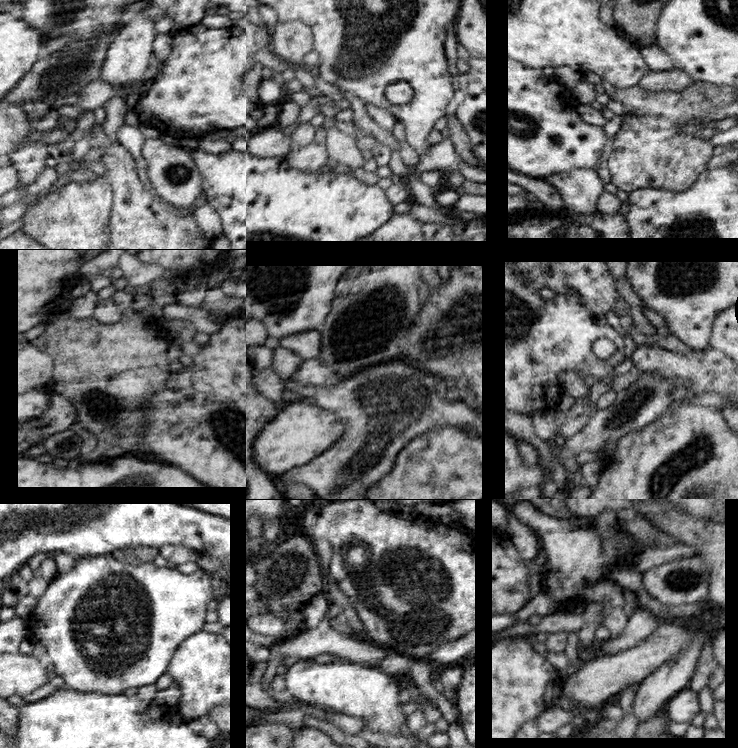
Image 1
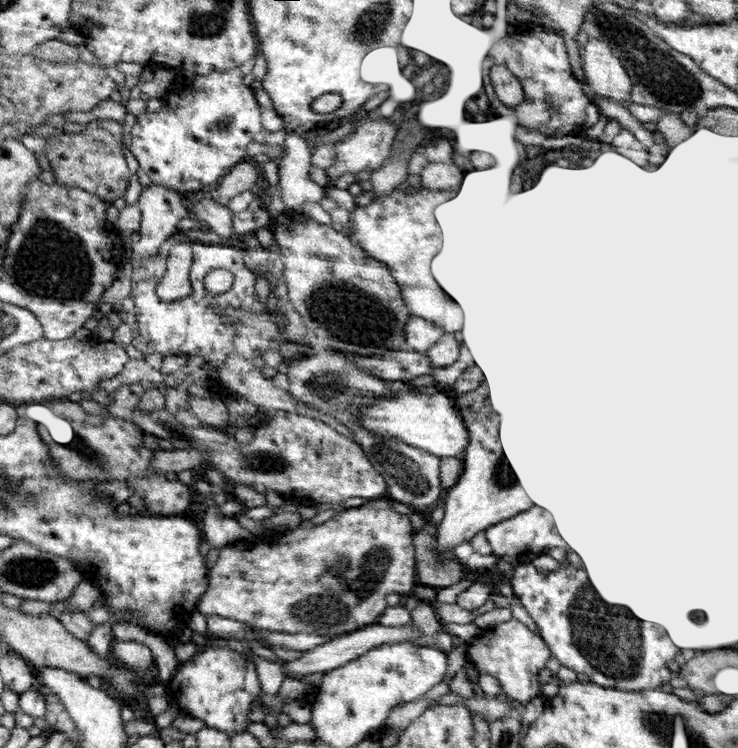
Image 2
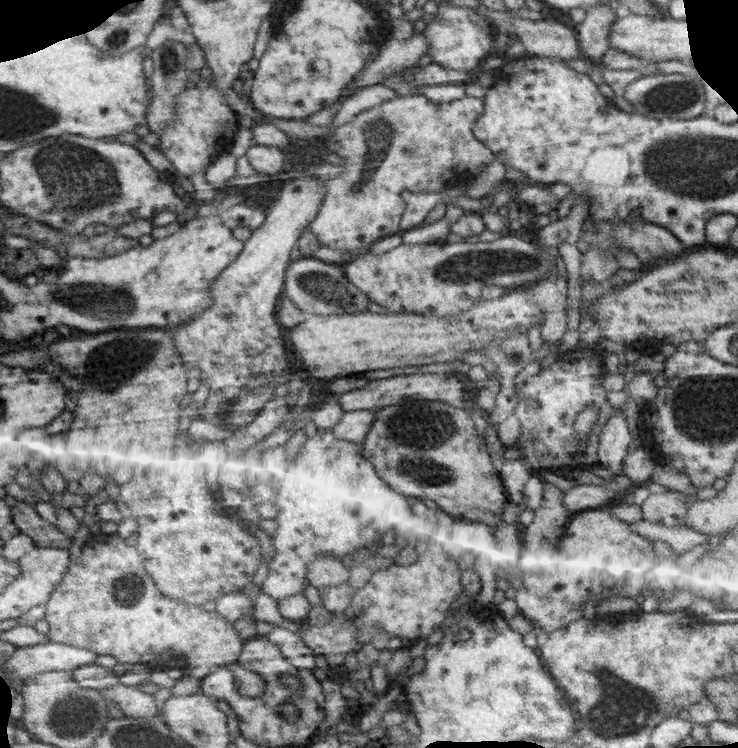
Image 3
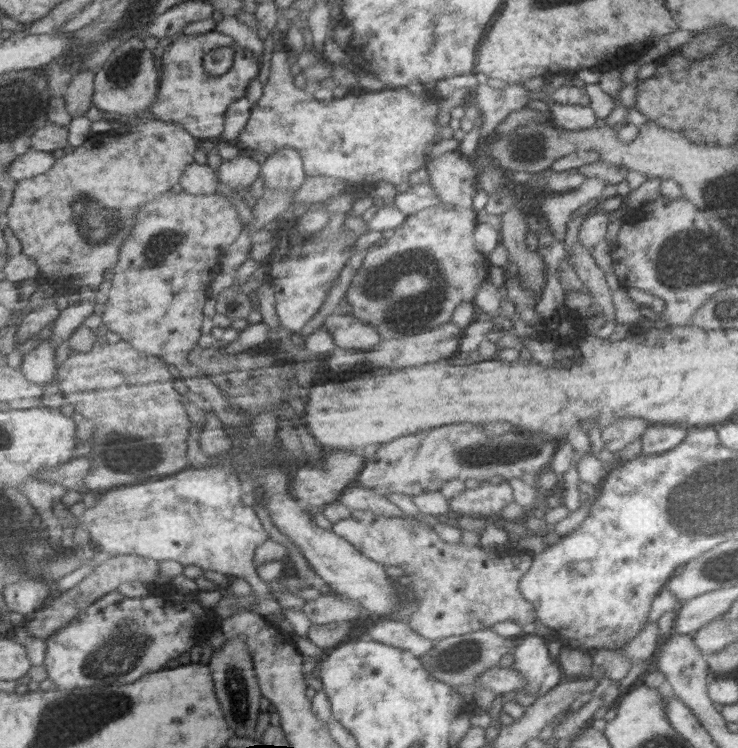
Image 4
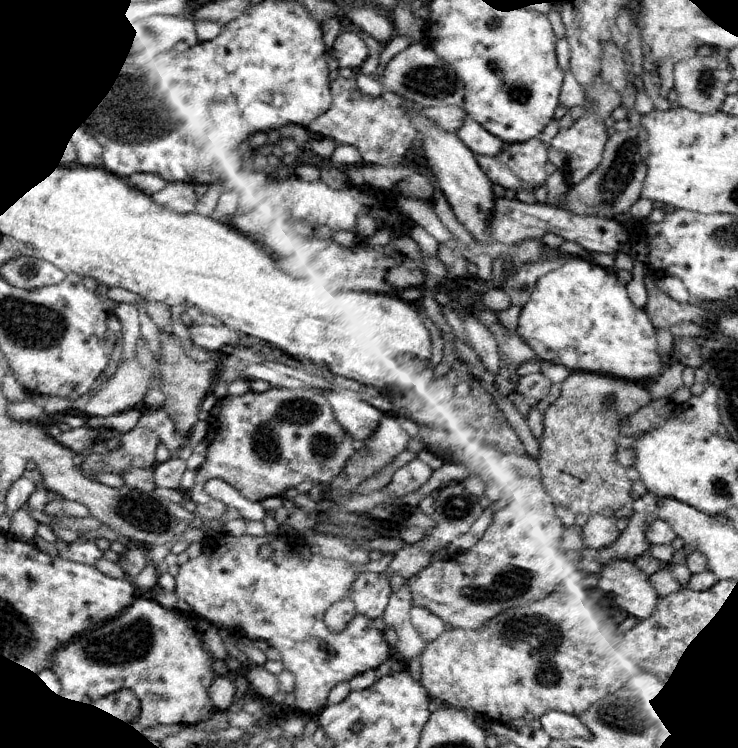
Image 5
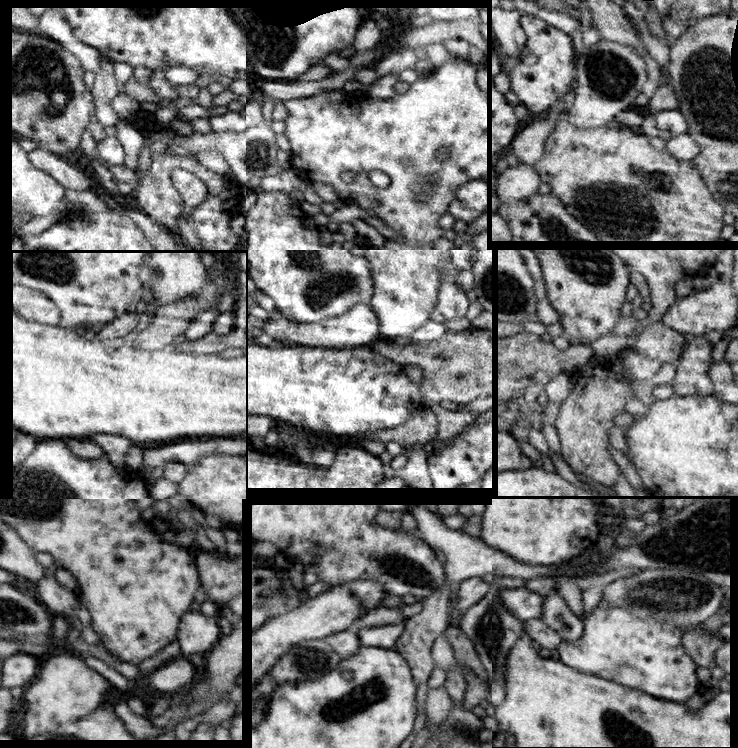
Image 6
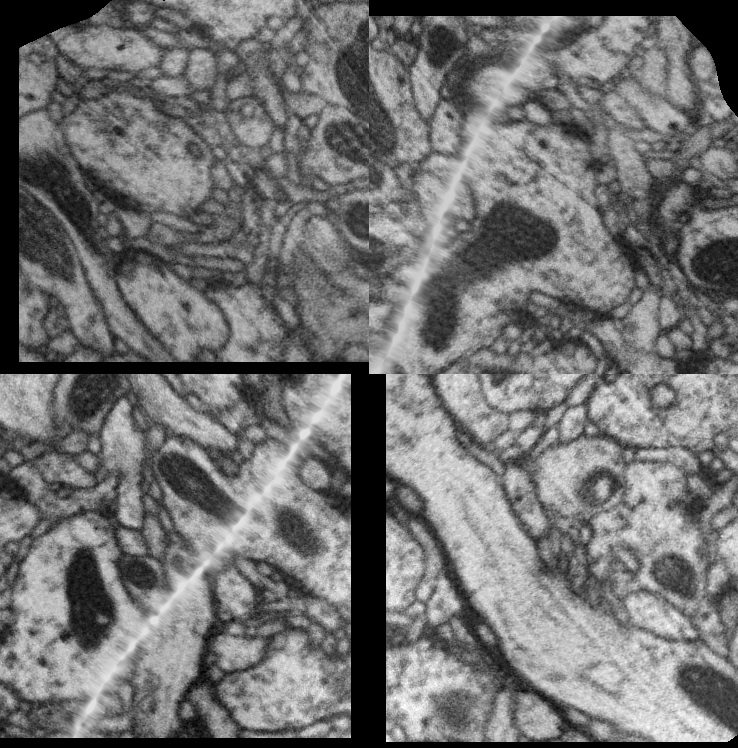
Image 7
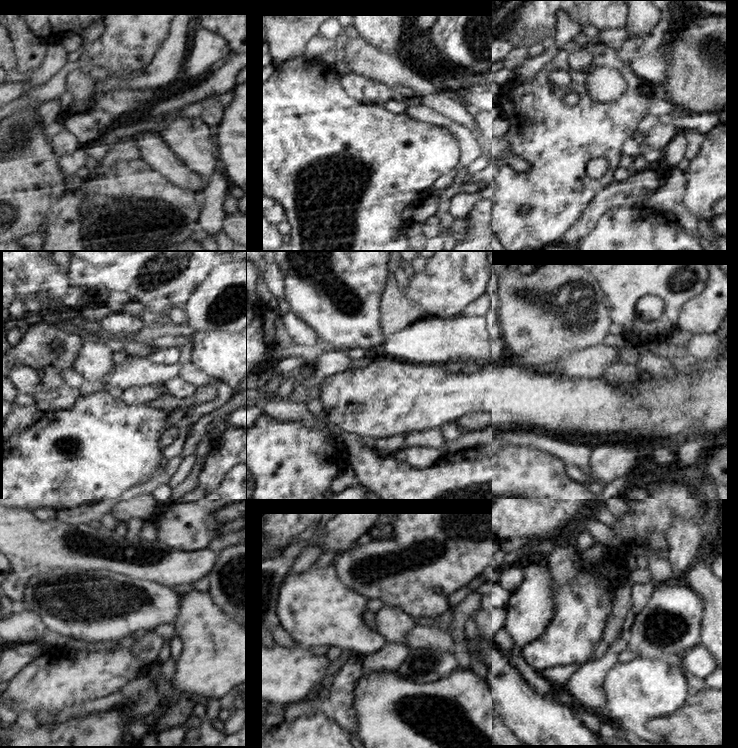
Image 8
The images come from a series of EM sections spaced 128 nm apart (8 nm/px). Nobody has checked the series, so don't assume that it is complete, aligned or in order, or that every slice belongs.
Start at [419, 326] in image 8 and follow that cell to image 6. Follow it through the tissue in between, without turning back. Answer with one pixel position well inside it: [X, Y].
[356, 327]

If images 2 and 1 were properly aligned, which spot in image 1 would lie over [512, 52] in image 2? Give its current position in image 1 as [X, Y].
[235, 51]

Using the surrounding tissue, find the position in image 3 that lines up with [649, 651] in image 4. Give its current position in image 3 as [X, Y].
[580, 38]

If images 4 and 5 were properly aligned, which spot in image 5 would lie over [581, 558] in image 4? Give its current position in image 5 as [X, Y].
[265, 105]

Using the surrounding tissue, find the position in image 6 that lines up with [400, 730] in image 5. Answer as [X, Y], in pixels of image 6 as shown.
[557, 70]

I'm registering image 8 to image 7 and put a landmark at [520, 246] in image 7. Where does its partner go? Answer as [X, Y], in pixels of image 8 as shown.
[341, 198]

